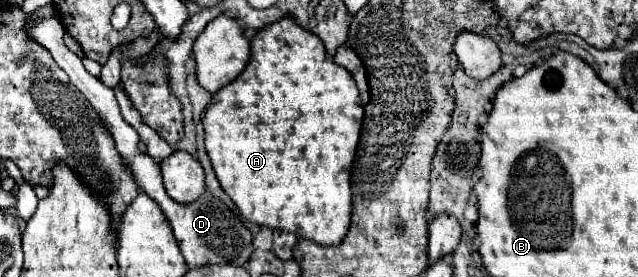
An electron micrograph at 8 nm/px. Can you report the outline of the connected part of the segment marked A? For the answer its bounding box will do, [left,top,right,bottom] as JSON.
[202,17,364,245]

